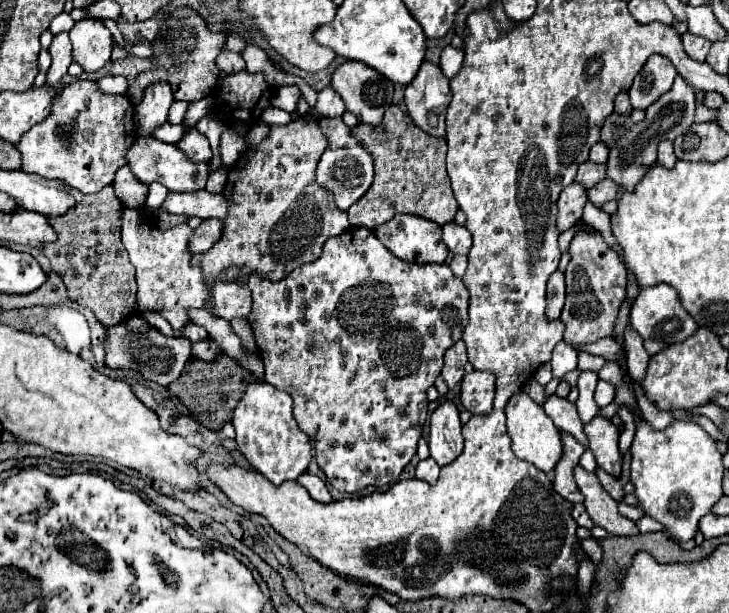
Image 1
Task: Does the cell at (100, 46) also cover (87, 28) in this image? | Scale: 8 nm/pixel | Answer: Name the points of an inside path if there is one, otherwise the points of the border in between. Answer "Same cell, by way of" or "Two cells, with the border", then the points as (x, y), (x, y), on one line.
Same cell, by way of (102, 40)

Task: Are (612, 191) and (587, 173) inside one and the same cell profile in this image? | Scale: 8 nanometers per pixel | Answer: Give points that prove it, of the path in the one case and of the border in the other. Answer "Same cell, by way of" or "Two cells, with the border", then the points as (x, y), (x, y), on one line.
Two cells, with the border (587, 190), (590, 190), (592, 187), (594, 187), (594, 185), (597, 185), (600, 181), (603, 181), (605, 178)

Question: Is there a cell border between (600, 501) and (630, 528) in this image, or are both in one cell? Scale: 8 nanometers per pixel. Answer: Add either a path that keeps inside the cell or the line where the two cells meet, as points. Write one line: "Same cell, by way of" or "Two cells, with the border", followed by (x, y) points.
Same cell, by way of (613, 520)

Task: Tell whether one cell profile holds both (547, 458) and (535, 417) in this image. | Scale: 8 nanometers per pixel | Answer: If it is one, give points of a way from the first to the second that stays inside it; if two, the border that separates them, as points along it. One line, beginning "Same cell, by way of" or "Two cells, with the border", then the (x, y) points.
Same cell, by way of (542, 439)

